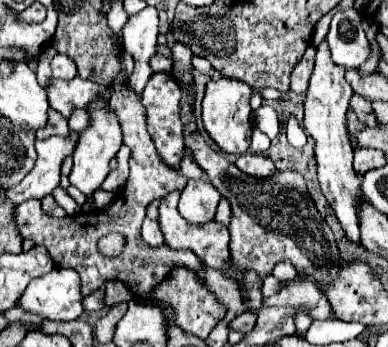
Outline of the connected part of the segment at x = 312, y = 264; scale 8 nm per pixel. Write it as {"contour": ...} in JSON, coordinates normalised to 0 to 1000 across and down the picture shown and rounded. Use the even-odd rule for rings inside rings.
{"contour":[[[466,248],[472,259],[472,288],[466,288],[466,346],[477,363],[477,427],[492,432],[497,461],[528,490],[528,501],[539,507],[544,530],[595,582],[595,605],[601,605],[601,628],[595,628],[595,755],[606,772],[631,778],[631,772],[652,772],[668,784],[668,801],[678,801],[683,790],[701,784],[704,767],[719,749],[745,749],[755,767],[765,767],[765,778],[776,784],[776,795],[812,807],[822,824],[843,824],[848,813],[858,813],[858,801],[874,801],[874,767],[879,767],[879,738],[874,738],[874,715],[869,697],[858,686],[853,657],[838,646],[838,634],[822,622],[802,565],[791,559],[791,536],[776,501],[765,496],[709,496],[693,513],[652,513],[626,501],[606,473],[585,467],[580,444],[544,432],[528,403],[513,392],[513,380],[503,375],[503,334],[492,329],[492,305],[487,305],[487,259],[477,259],[477,248]]]}

